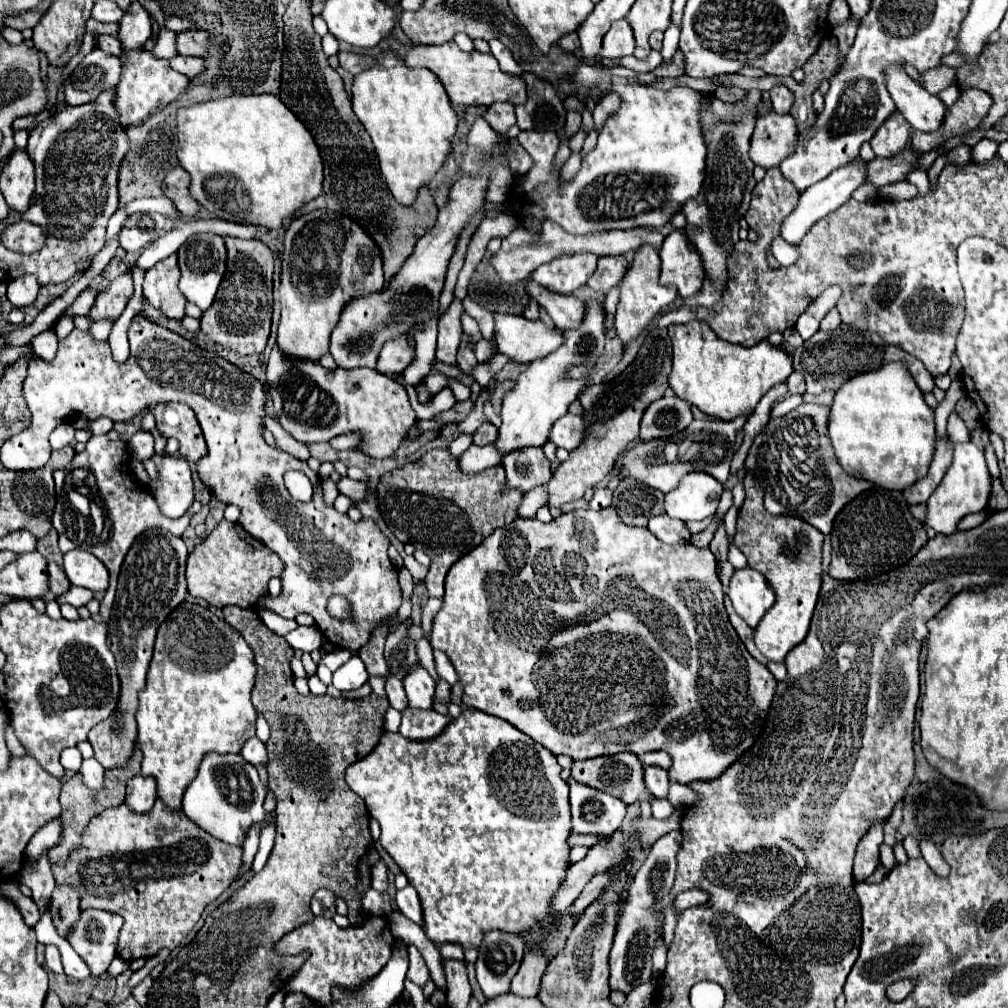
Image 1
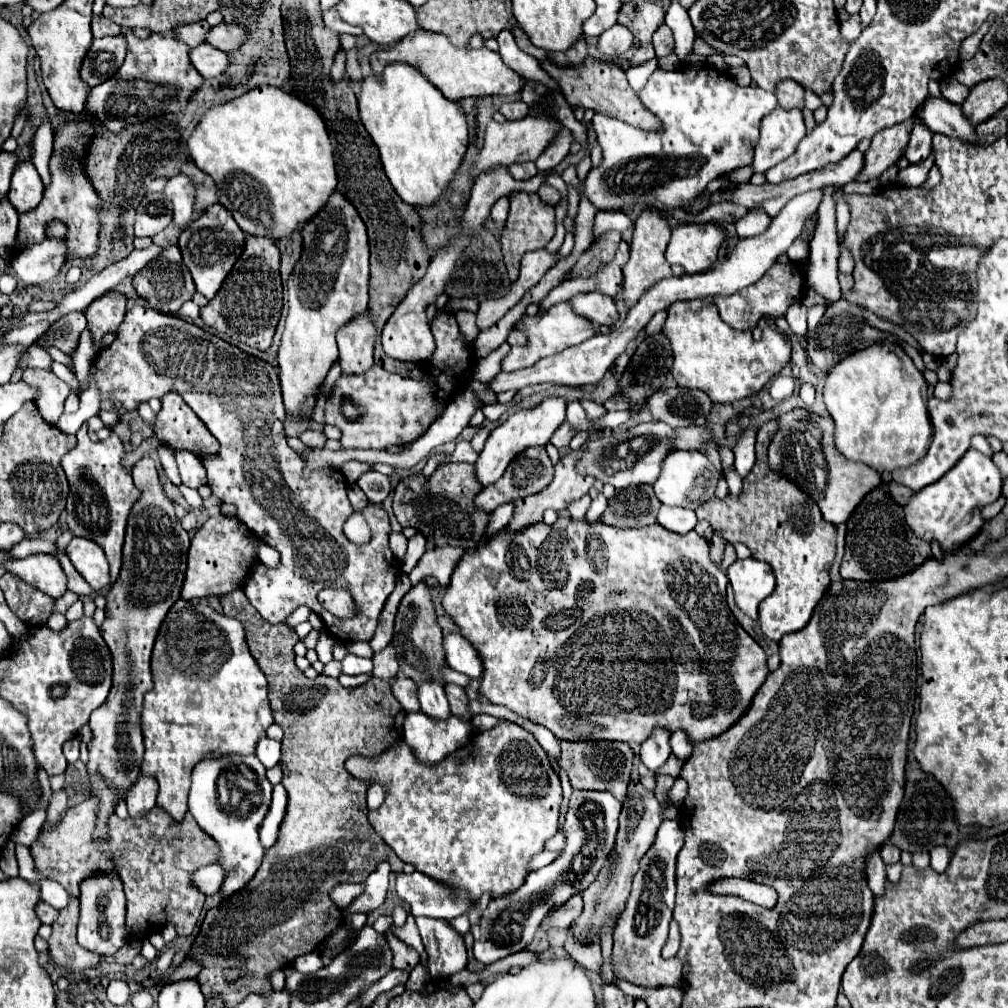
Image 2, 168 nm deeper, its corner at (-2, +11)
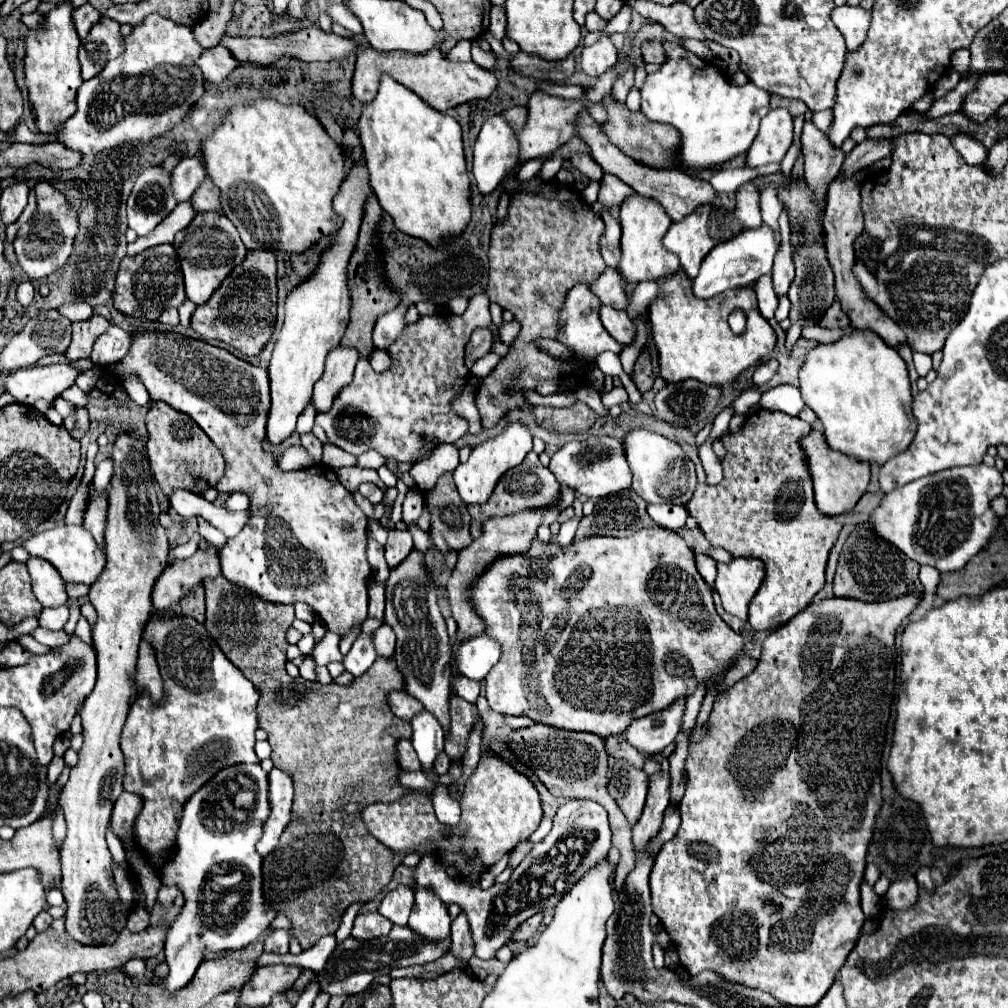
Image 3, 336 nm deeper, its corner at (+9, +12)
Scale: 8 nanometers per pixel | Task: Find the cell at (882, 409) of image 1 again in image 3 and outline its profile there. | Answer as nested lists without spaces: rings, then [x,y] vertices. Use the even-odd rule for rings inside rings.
[[[857,330],[851,336],[843,336],[833,344],[819,344],[813,348],[799,372],[799,390],[803,394],[803,402],[817,414],[825,428],[825,440],[831,450],[853,456],[863,462],[885,464],[889,458],[905,452],[915,436],[911,422],[911,384],[903,358],[891,346],[887,346],[875,332]]]

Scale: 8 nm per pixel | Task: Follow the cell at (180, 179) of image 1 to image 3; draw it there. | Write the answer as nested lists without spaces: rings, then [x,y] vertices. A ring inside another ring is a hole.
[[[207,178],[197,188],[195,196],[191,198],[191,204],[193,204],[195,212],[207,212],[207,210],[223,212],[221,204],[219,204],[219,188],[215,188],[215,184],[211,180],[207,180]]]

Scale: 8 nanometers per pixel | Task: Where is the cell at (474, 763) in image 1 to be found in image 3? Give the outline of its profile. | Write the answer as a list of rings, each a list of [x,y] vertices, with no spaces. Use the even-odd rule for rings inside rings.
[[[487,746],[481,750],[481,760],[475,772],[465,782],[459,804],[461,820],[455,826],[439,824],[427,792],[409,792],[391,804],[369,804],[363,808],[361,816],[367,830],[395,854],[403,854],[415,846],[437,846],[437,856],[443,868],[455,868],[459,878],[469,878],[471,874],[481,876],[519,842],[527,840],[543,818],[541,798],[535,784]]]

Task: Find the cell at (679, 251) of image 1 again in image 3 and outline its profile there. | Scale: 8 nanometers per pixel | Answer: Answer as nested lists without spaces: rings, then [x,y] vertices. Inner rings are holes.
[[[705,204],[701,208],[697,208],[693,214],[689,214],[687,218],[683,218],[681,222],[673,222],[671,228],[667,230],[665,238],[663,238],[663,248],[677,254],[679,262],[681,262],[681,268],[685,270],[685,274],[689,278],[695,278],[697,272],[699,272],[699,266],[703,262],[703,258],[711,252],[713,246],[725,242],[725,240],[731,240],[735,234],[739,234],[743,228],[741,224],[733,218],[731,212],[727,212],[725,208],[721,206],[715,206],[715,204]]]

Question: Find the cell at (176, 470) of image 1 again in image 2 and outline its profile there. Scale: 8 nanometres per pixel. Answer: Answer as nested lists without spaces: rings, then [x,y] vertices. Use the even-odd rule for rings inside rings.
[[[186,451],[178,453],[178,467],[180,467],[182,485],[192,487],[192,489],[206,485],[206,469],[192,453],[186,453]]]

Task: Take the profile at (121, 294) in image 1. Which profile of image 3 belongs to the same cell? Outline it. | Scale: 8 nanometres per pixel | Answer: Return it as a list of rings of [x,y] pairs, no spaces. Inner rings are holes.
[[[93,314],[89,320],[83,320],[83,322],[73,322],[73,340],[71,340],[65,356],[69,360],[89,358],[93,342],[109,328],[109,324],[111,322],[99,314]]]

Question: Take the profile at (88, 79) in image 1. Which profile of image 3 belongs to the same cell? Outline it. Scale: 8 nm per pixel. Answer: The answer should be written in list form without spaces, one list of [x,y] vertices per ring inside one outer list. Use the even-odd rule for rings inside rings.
[[[103,16],[101,22],[91,28],[87,38],[81,40],[79,60],[83,80],[97,76],[105,68],[105,64],[117,58],[121,52],[123,52],[123,36],[119,32],[119,24]]]

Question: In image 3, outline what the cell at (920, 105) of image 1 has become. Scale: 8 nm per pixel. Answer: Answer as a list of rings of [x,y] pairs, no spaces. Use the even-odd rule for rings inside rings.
[[[957,132],[949,140],[951,140],[953,148],[957,148],[957,152],[965,158],[967,164],[975,166],[975,164],[981,164],[983,160],[987,160],[987,148],[983,144],[979,144],[979,140],[975,140],[973,136]]]

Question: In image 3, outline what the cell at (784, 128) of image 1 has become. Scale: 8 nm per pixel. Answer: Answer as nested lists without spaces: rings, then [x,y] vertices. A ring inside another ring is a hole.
[[[787,108],[769,110],[761,120],[757,138],[747,152],[747,166],[757,168],[773,162],[781,162],[793,142],[793,118]]]

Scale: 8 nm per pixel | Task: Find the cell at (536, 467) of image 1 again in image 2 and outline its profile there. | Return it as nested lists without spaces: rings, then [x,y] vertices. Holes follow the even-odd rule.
[[[534,447],[534,449],[528,449],[526,453],[520,453],[512,463],[510,463],[510,469],[506,469],[506,473],[502,475],[502,479],[498,479],[490,489],[484,489],[476,495],[474,499],[474,507],[480,509],[480,511],[494,511],[498,505],[504,505],[504,503],[510,503],[510,501],[516,501],[516,499],[522,499],[522,497],[528,497],[528,495],[534,495],[534,493],[540,493],[546,485],[550,485],[550,481],[554,479],[554,465],[546,453],[544,447]]]

